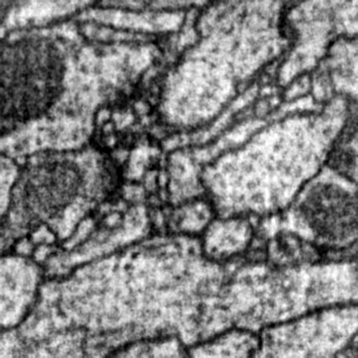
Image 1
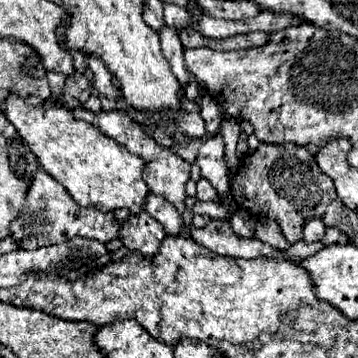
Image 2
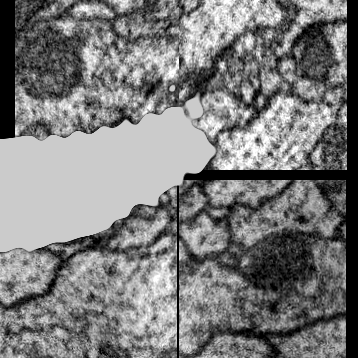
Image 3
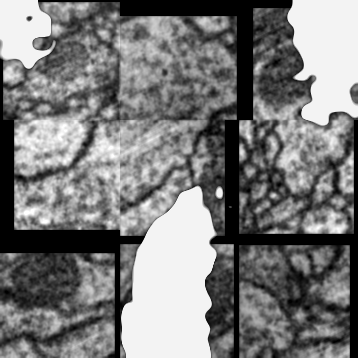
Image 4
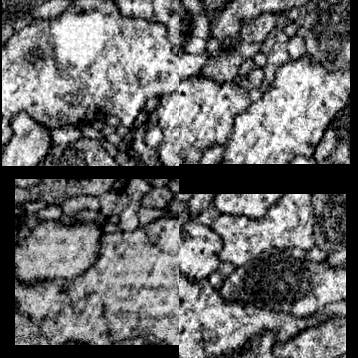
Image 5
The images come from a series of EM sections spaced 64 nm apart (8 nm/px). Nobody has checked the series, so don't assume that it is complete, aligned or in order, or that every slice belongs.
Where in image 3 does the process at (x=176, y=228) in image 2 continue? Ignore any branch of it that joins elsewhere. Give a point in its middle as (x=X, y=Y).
(x=194, y=202)

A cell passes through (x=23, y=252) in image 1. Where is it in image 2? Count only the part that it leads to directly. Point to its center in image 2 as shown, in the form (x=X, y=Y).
(x=332, y=236)

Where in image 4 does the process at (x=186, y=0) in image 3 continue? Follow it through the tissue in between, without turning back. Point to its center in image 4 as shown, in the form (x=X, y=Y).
(x=323, y=257)

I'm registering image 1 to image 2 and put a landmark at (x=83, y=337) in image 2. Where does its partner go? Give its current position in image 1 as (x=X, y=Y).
(x=275, y=340)

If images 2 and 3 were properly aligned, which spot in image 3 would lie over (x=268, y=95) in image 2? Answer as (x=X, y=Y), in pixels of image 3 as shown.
(x=100, y=91)

